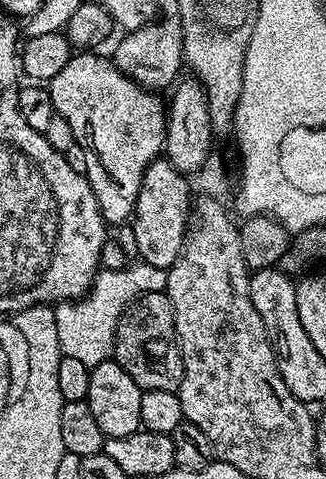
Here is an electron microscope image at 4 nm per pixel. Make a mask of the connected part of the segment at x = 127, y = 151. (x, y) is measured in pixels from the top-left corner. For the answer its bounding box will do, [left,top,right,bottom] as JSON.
[48,52,167,227]

